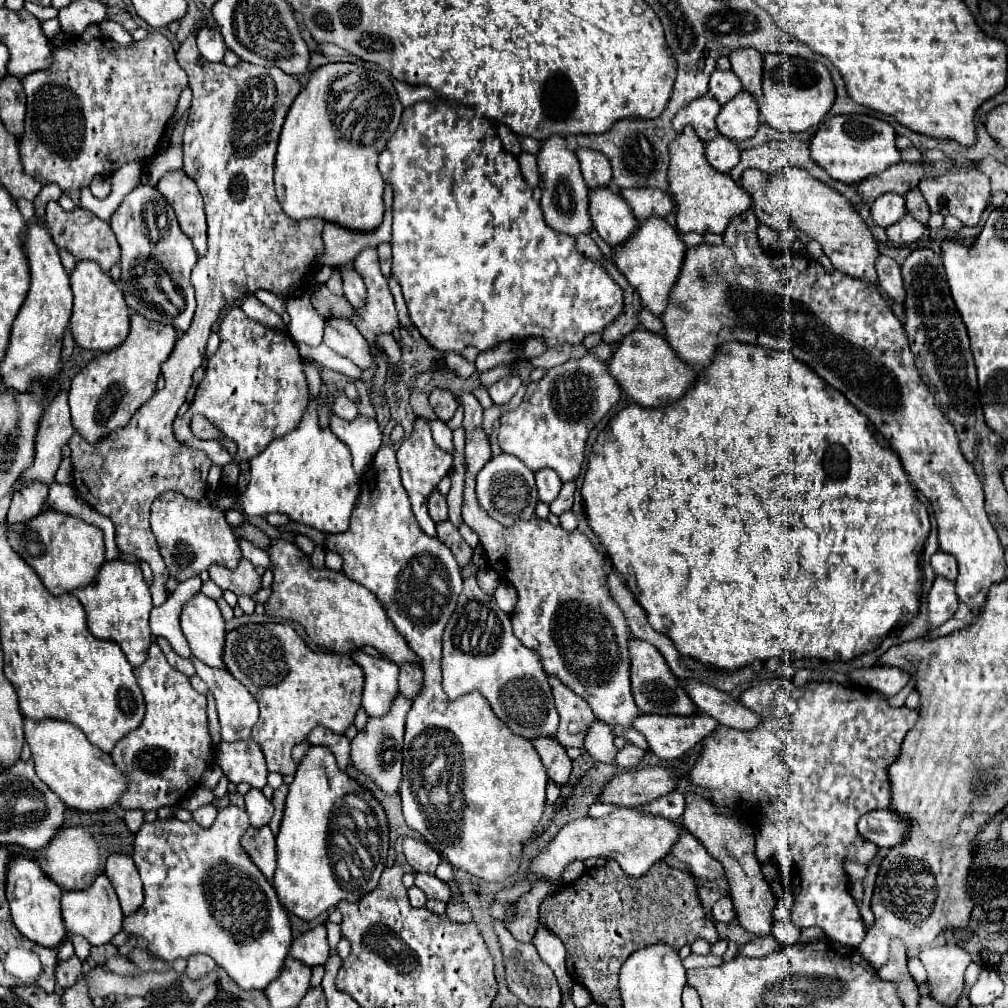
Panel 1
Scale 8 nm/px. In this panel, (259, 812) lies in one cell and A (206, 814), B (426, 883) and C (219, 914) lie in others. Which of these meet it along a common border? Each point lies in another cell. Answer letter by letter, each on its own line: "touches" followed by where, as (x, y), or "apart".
A: apart
B: apart
C: touches (248, 815)

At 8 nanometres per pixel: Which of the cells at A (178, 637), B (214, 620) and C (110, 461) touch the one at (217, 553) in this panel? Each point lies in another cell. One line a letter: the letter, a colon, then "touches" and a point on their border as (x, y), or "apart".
A: touches (189, 579)
B: apart
C: touches (151, 527)

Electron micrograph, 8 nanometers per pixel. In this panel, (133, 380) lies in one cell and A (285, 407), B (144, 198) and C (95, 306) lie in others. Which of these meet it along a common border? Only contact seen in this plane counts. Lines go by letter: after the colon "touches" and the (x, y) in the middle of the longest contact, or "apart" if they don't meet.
A: apart
B: touches (156, 321)
C: touches (122, 342)

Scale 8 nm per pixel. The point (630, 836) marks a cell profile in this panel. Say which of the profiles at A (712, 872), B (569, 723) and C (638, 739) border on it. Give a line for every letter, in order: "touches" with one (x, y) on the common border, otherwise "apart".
A: touches (678, 841)
B: apart
C: apart

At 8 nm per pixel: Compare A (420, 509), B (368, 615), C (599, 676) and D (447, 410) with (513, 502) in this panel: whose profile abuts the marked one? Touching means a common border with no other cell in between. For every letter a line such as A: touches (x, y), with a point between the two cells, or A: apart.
A: apart
B: apart
C: touches (485, 510)
D: apart

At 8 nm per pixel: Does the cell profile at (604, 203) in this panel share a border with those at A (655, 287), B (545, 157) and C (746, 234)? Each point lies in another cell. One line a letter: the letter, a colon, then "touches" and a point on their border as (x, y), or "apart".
A: touches (628, 238)
B: touches (589, 211)
C: apart

